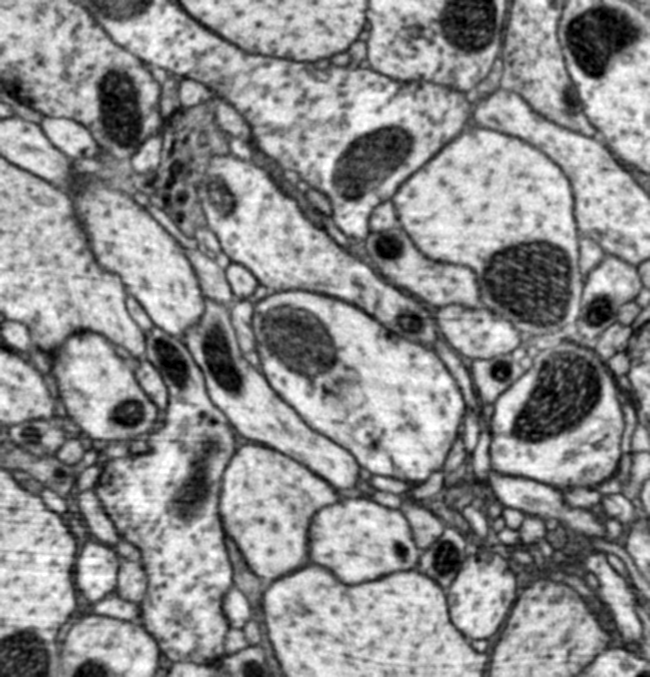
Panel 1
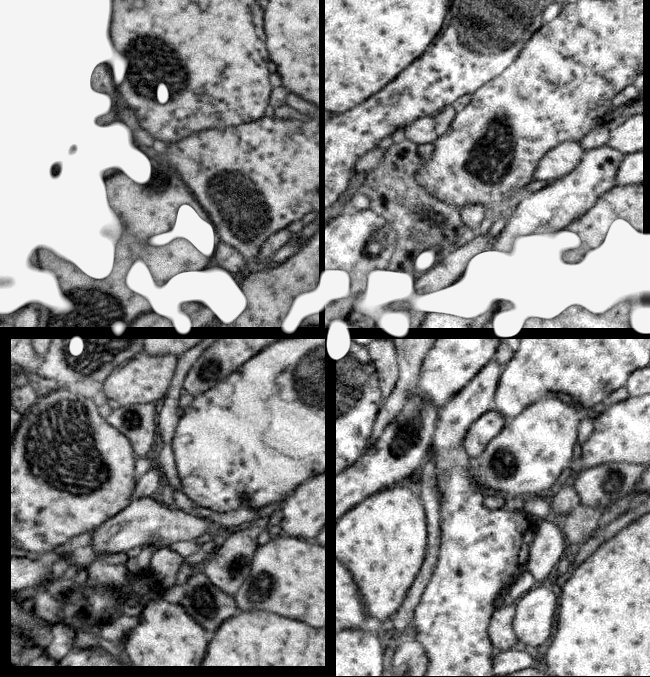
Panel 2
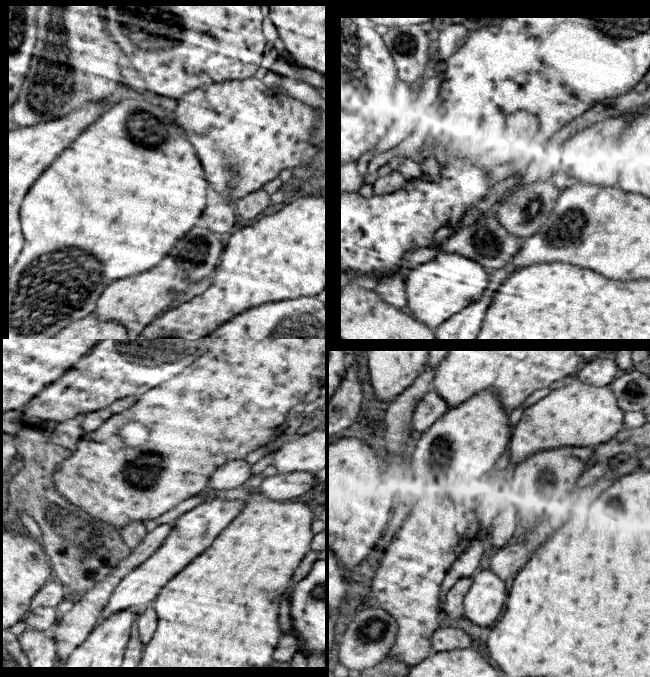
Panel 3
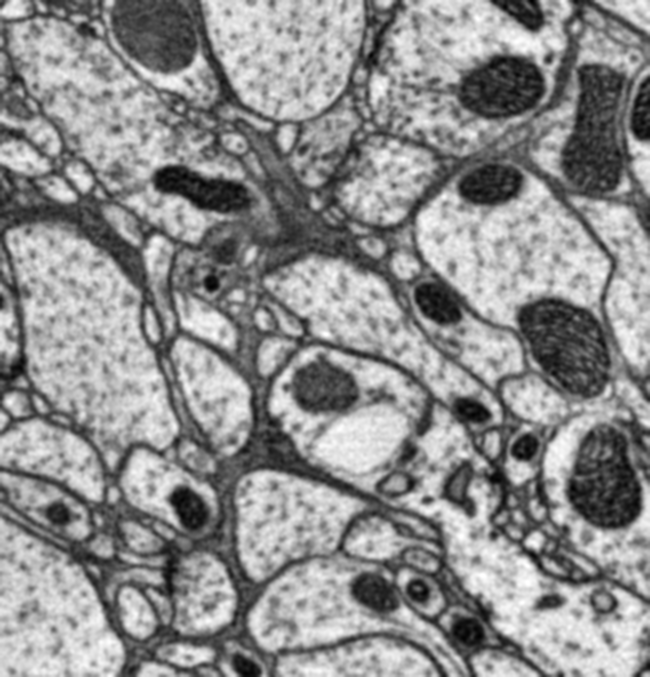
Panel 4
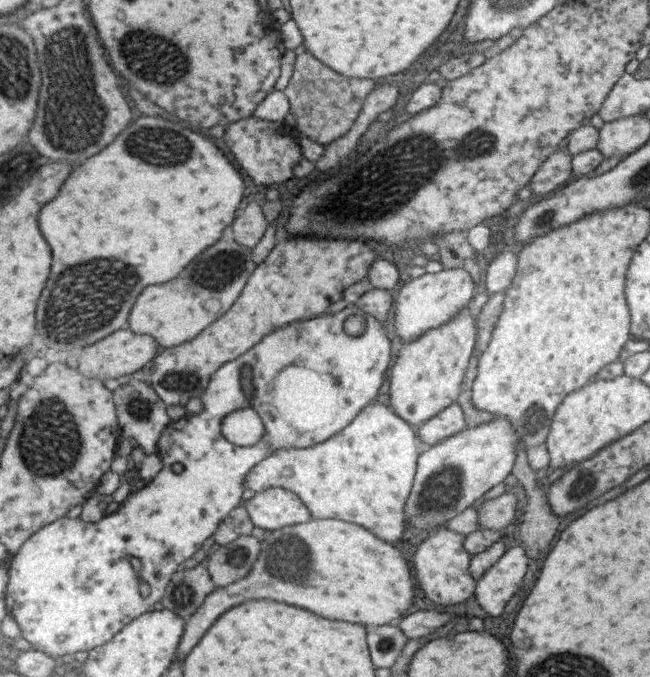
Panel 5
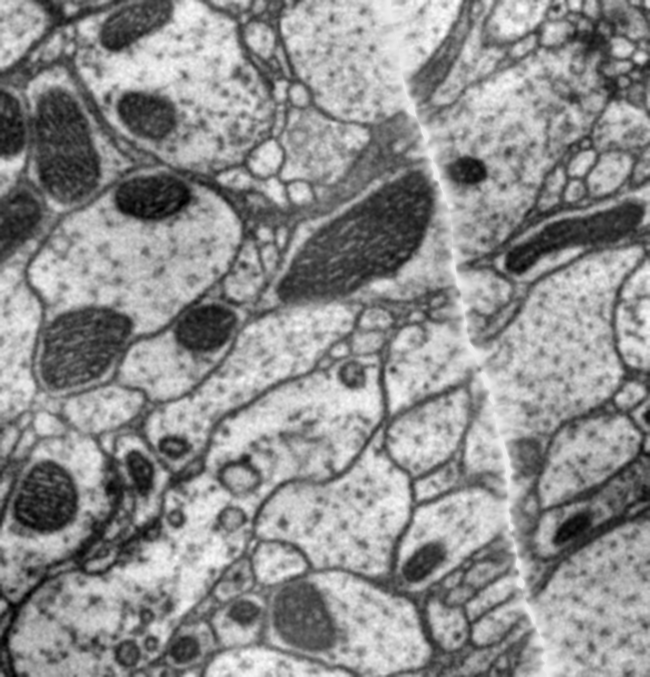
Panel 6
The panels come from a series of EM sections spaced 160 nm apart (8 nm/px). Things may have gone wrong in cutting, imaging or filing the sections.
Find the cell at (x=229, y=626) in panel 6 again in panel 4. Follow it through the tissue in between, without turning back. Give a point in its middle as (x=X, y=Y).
(x=419, y=589)

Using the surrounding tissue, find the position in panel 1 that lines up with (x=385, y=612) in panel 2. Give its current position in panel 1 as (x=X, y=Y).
(x=262, y=556)

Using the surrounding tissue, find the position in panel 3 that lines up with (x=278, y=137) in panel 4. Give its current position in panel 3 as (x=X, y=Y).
(x=10, y=426)

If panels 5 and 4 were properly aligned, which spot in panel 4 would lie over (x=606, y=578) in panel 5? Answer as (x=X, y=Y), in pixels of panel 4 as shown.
(x=42, y=612)

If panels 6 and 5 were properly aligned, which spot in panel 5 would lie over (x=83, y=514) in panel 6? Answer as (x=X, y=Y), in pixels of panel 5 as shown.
(x=85, y=462)

